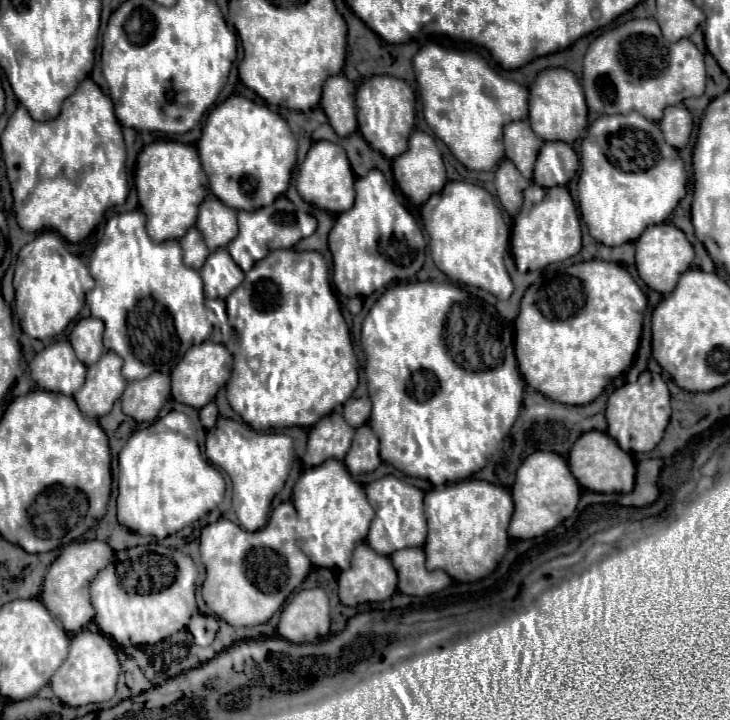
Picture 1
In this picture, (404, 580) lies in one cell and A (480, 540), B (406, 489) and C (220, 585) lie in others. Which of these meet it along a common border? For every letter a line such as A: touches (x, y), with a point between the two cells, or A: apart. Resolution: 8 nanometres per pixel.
A: touches (436, 568)
B: touches (405, 548)
C: apart

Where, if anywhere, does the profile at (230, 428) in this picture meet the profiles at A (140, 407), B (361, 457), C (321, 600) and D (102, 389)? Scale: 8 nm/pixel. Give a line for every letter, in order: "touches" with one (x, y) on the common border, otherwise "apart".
A: apart
B: apart
C: apart
D: apart

